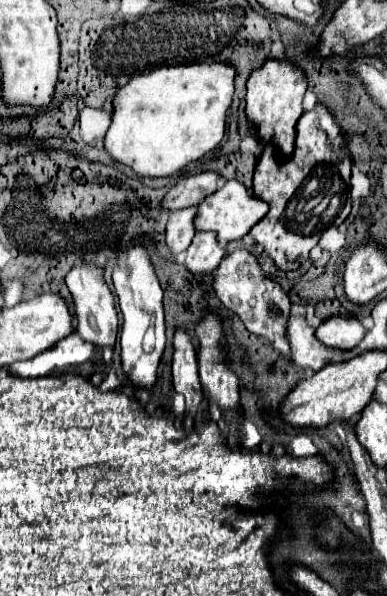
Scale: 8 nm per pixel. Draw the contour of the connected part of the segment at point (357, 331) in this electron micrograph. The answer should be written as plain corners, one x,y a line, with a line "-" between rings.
331,317
317,327
317,339
327,347
353,349
365,337
365,329
357,319
347,317

